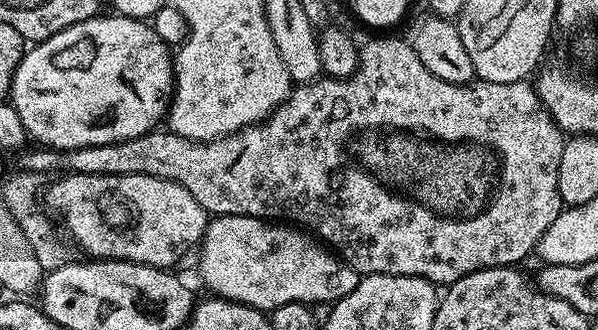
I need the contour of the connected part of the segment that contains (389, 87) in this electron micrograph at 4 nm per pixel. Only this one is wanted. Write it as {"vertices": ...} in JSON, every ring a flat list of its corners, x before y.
{"vertices":[[382,34,379,40,370,40,361,45,358,54,358,69,345,80,319,78,313,84,299,84,267,120,253,124,231,136,213,140,211,144,198,144,178,136,169,130,145,132,124,142,112,142,104,146,84,146,76,150,58,152,54,148,30,146,21,153,17,167,23,172,49,174,92,174,93,176,127,176,144,174,152,178,164,178,184,186,208,214,248,215,254,219,271,222,285,222,313,234,323,245,329,246,343,263,352,267,362,276,372,274,392,274,393,276,415,276,424,278,436,286,449,286,460,278,485,268,509,268,521,265,526,255,538,247,540,238,564,207,560,198,560,186,556,186,556,174,560,174,560,154,566,140,558,123,550,117,548,110,540,102,538,89,526,80,516,82,488,82,478,80,469,84,444,82,436,78,420,62,413,43,409,39,397,40,394,34]]}

